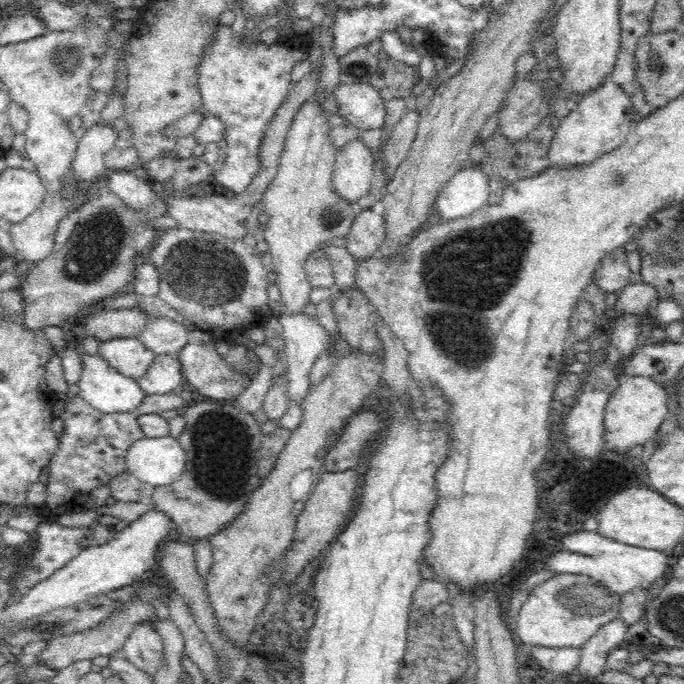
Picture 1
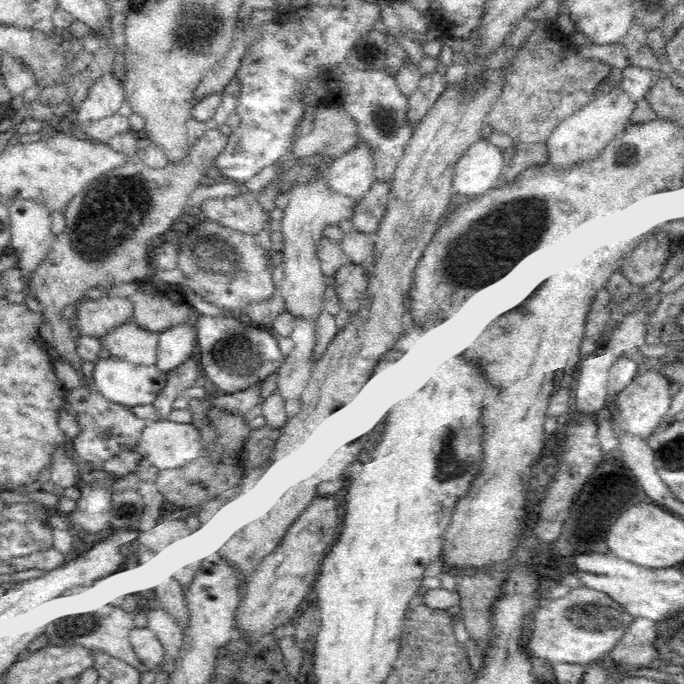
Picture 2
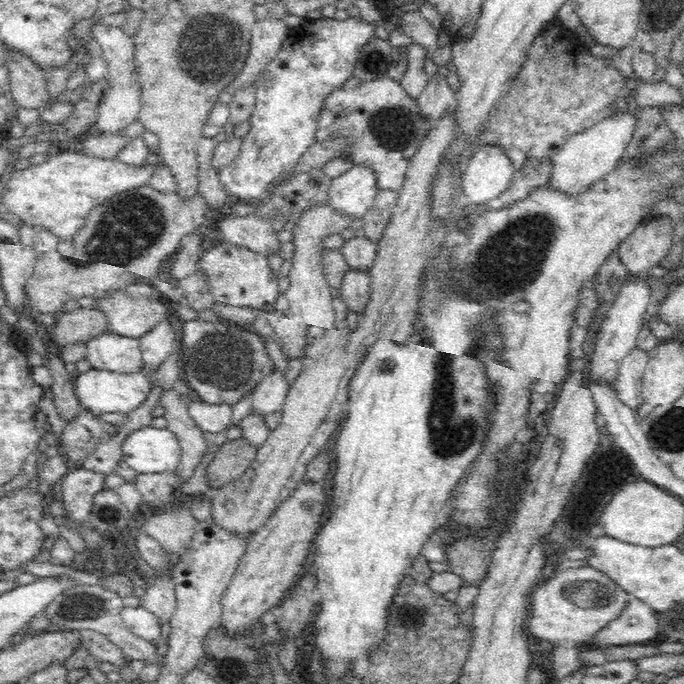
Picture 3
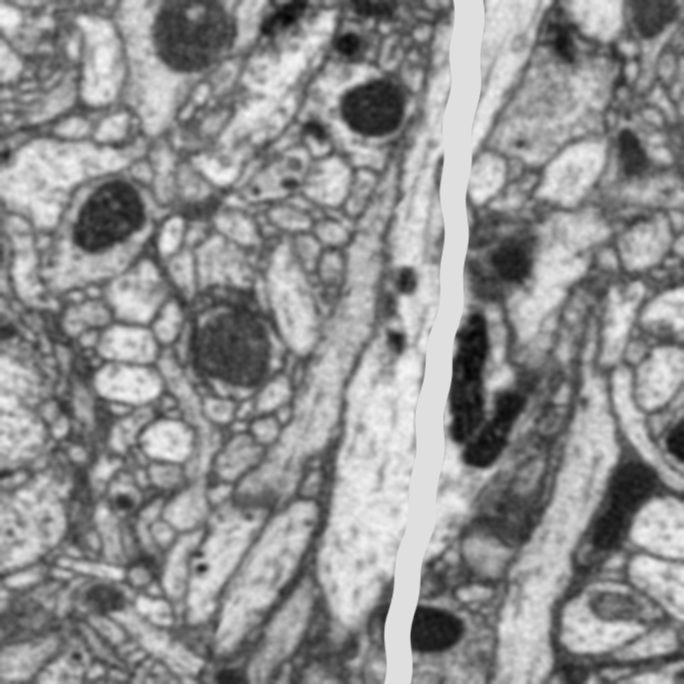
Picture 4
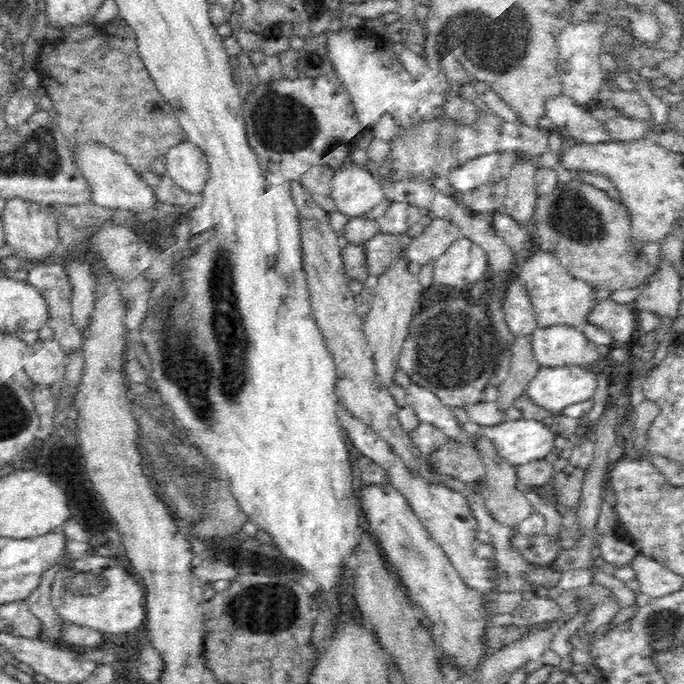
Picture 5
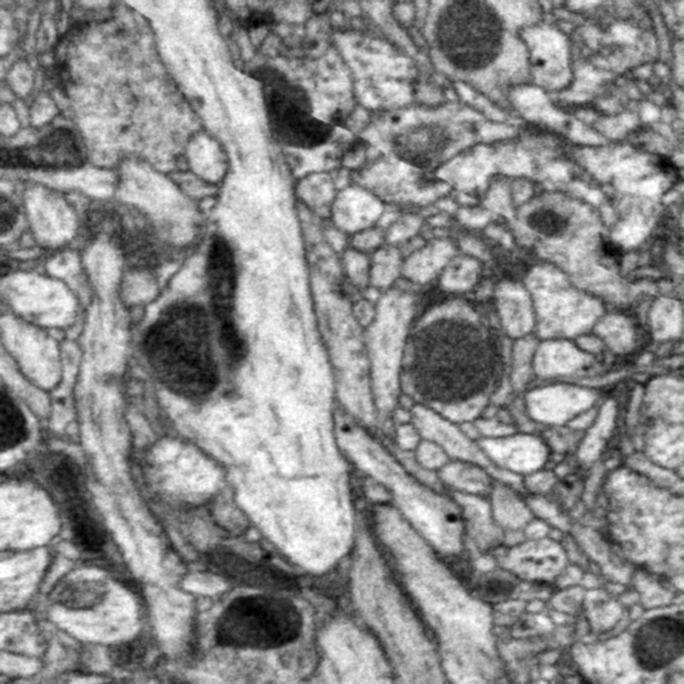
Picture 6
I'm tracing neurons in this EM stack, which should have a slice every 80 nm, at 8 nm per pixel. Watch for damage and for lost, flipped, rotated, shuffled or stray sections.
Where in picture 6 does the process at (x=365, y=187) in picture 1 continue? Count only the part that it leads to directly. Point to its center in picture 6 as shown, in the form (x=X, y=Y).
(x=355, y=208)

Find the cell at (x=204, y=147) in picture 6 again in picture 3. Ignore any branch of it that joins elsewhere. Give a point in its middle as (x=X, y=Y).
(x=488, y=175)

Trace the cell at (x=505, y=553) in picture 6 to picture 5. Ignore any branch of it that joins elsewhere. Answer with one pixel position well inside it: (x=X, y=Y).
(x=540, y=552)

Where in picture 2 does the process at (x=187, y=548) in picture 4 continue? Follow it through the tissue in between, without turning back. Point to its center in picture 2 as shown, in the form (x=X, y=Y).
(x=165, y=629)

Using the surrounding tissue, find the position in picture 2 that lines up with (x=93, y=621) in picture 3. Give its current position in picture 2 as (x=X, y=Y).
(x=100, y=637)

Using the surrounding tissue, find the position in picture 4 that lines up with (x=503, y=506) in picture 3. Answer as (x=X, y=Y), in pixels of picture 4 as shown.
(x=524, y=521)

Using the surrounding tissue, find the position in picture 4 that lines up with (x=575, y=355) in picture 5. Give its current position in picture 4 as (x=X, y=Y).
(x=117, y=352)

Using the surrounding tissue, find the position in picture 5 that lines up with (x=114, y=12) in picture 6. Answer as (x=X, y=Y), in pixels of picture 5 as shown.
(x=91, y=14)

